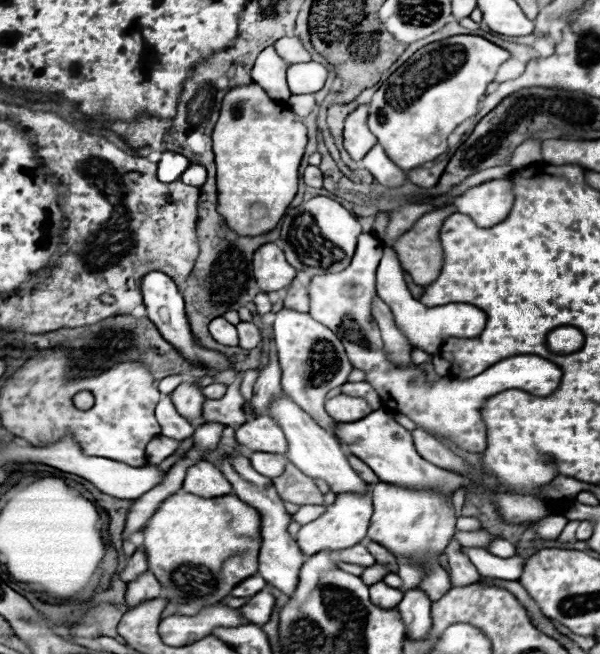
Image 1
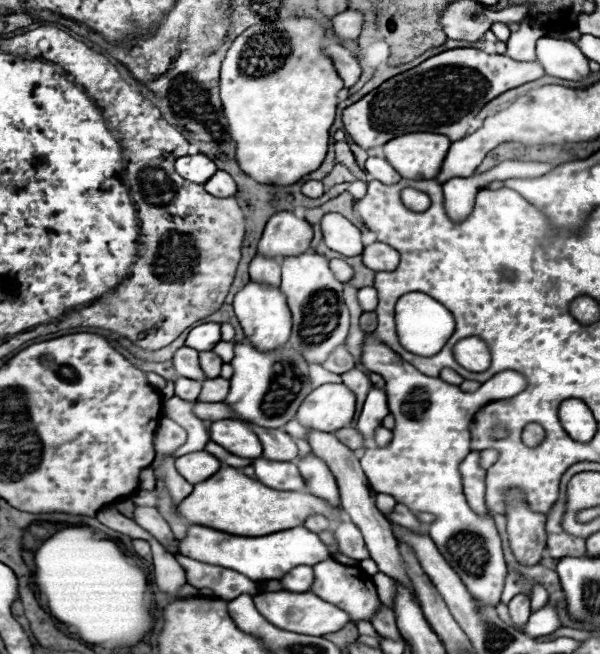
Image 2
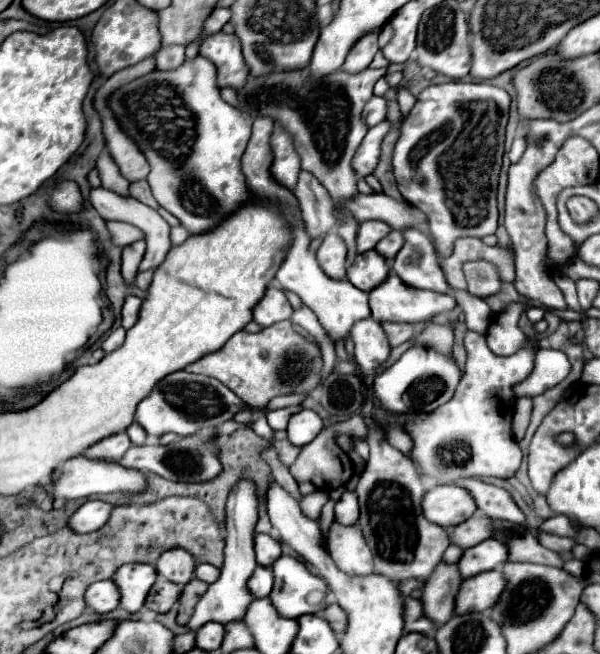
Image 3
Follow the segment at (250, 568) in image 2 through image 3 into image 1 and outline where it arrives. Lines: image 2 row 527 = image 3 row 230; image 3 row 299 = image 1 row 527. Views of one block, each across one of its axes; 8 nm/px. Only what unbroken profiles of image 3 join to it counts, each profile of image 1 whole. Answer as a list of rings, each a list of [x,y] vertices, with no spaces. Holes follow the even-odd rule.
[[[366,486],[364,494],[354,494],[354,492],[342,492],[336,496],[336,502],[326,506],[326,512],[312,520],[310,524],[300,526],[298,534],[296,534],[296,542],[300,546],[300,550],[306,556],[312,556],[314,552],[320,552],[322,548],[330,548],[330,550],[342,550],[342,548],[350,548],[350,544],[358,544],[362,542],[362,538],[366,536],[368,530],[368,522],[372,516],[372,486]]]

